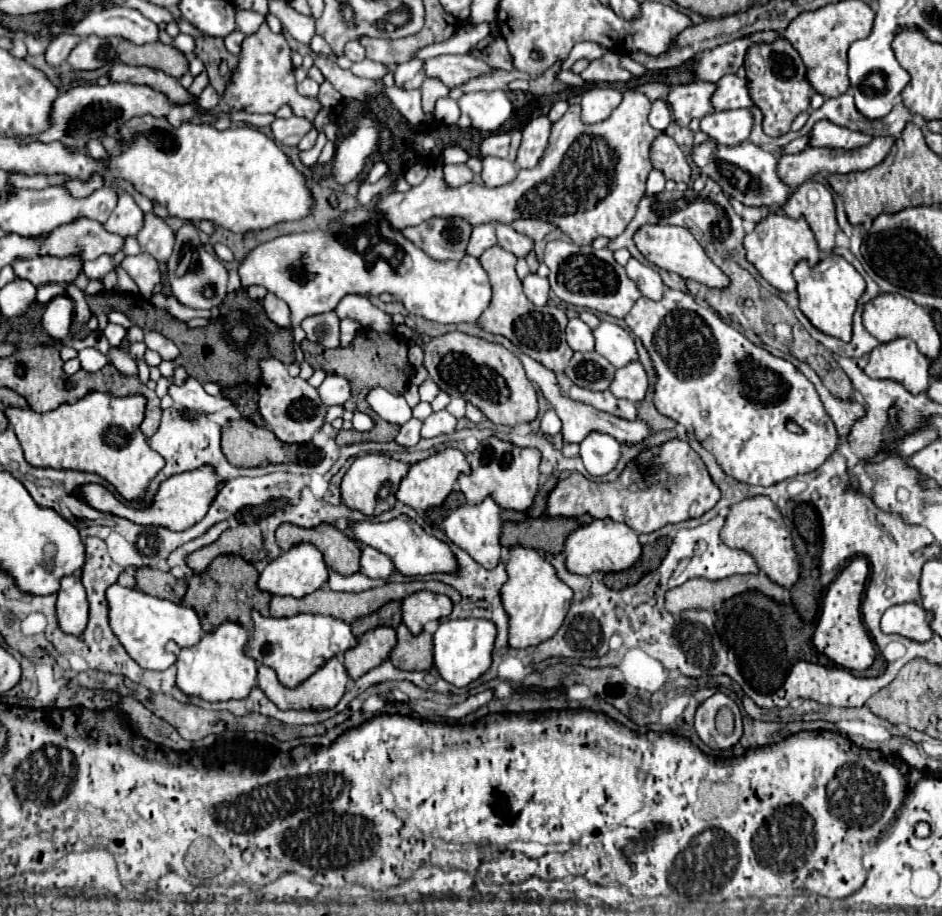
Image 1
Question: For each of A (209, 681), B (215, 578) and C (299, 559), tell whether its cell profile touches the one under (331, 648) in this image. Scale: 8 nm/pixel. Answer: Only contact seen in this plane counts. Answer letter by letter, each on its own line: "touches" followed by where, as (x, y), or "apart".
A: touches (248, 654)
B: touches (251, 617)
C: apart

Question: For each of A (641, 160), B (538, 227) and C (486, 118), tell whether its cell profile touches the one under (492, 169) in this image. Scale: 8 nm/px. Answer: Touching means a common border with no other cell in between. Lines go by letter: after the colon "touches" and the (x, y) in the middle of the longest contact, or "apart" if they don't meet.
A: touches (503, 184)
B: apart
C: apart

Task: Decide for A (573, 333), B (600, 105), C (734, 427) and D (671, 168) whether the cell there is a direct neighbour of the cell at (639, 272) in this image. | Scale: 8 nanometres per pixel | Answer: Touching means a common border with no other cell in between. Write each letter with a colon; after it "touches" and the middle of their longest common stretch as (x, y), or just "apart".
A: apart
B: apart
C: touches (652, 299)
D: apart

